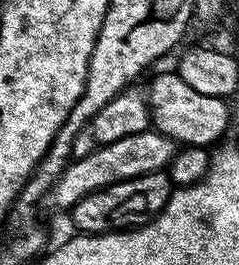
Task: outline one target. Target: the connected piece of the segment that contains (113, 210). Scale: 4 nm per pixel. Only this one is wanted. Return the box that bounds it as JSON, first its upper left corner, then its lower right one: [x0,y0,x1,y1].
[69,172,172,234]

